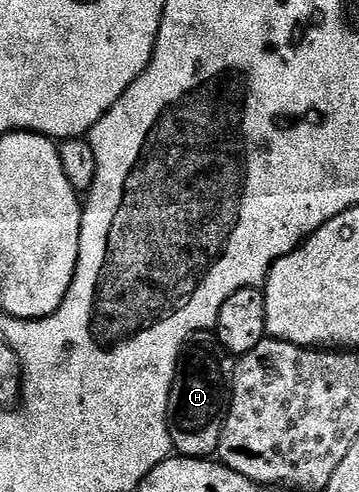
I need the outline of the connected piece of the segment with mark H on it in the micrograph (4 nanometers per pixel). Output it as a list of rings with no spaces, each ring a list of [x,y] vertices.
[[[202,333],[192,336],[185,344],[179,363],[169,394],[169,436],[173,451],[186,459],[216,456],[223,425],[229,416],[237,359],[218,341],[216,334]]]

